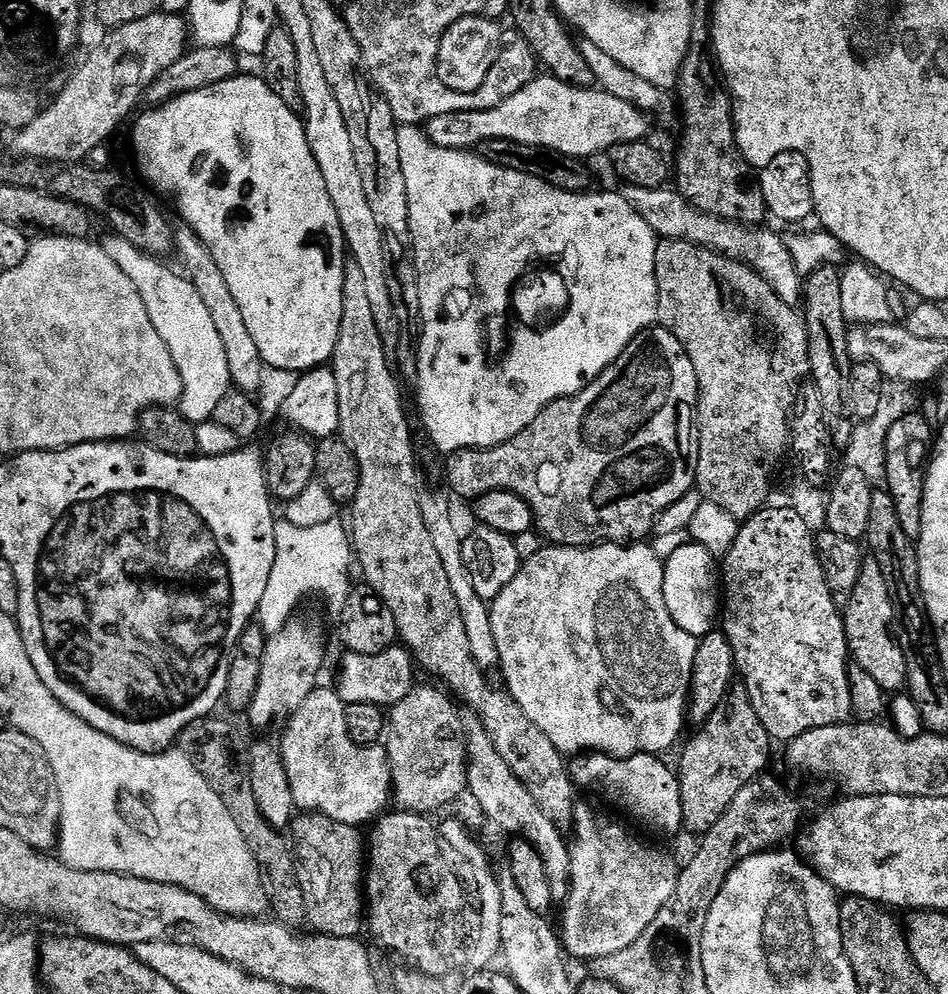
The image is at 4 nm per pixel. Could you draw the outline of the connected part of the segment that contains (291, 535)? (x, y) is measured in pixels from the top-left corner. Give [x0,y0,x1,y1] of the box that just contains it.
[269,517,354,611]

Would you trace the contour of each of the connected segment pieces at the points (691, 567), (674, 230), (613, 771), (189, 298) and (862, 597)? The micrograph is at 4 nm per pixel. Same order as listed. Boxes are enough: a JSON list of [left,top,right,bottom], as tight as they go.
[[663,542,720,640],[622,185,804,307],[566,750,684,836],[102,234,232,425],[842,557,908,691]]

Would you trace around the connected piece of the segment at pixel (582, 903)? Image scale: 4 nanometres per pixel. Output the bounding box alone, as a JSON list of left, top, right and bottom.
[558,803,681,962]

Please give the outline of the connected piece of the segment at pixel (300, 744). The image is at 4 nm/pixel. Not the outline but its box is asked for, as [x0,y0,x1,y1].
[278,686,393,826]

